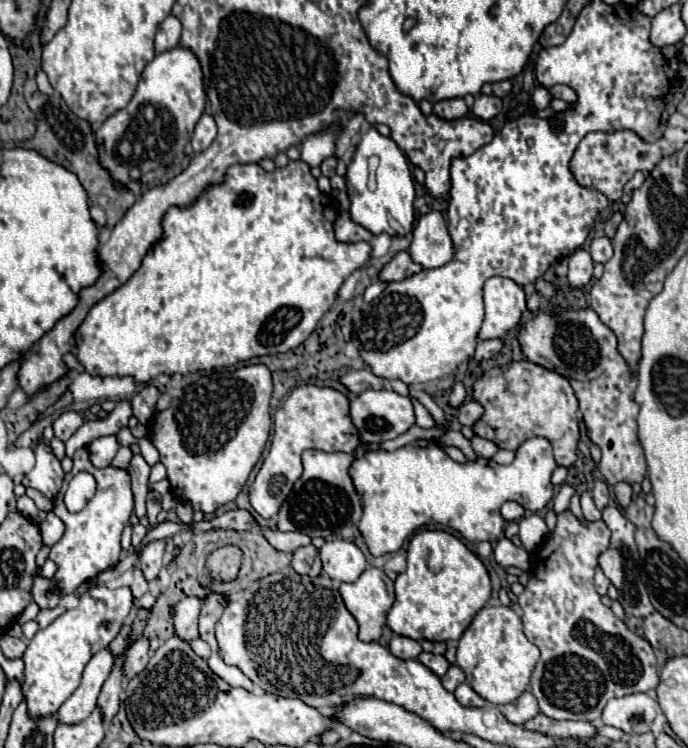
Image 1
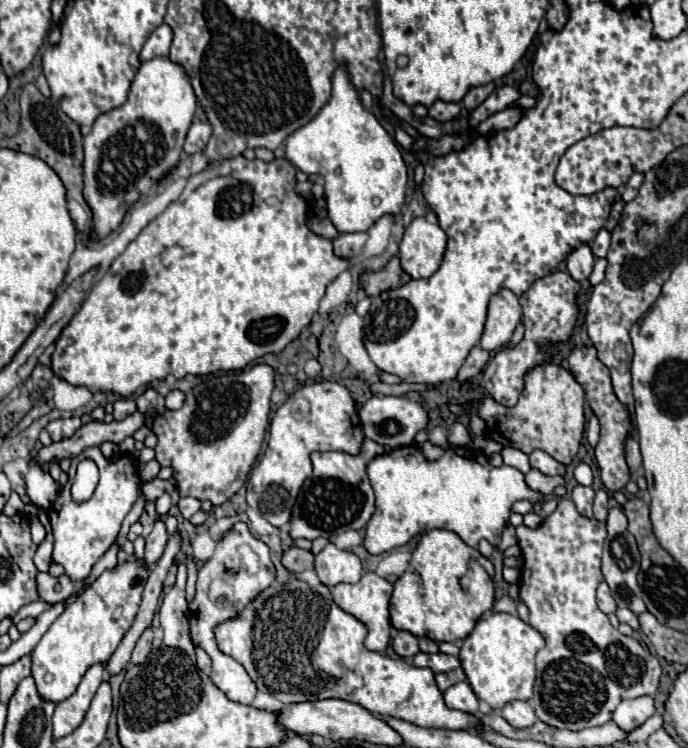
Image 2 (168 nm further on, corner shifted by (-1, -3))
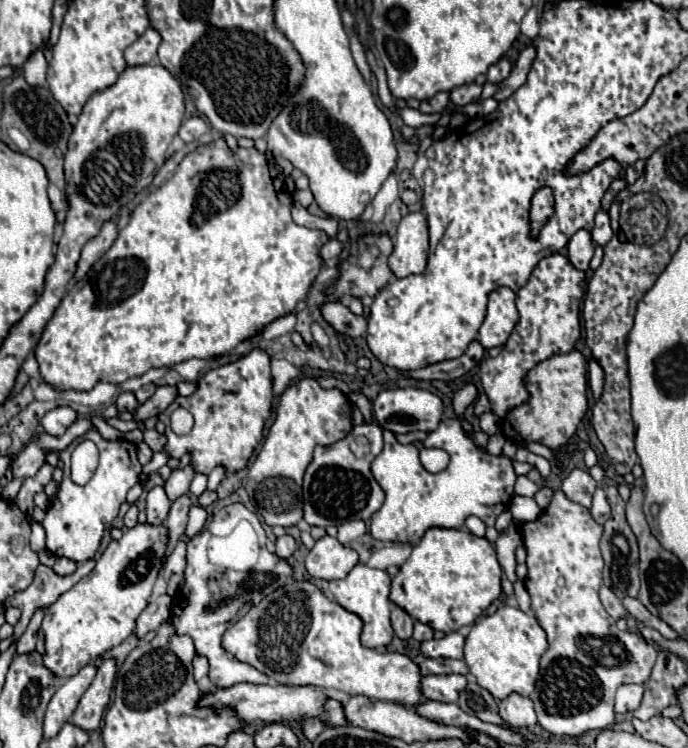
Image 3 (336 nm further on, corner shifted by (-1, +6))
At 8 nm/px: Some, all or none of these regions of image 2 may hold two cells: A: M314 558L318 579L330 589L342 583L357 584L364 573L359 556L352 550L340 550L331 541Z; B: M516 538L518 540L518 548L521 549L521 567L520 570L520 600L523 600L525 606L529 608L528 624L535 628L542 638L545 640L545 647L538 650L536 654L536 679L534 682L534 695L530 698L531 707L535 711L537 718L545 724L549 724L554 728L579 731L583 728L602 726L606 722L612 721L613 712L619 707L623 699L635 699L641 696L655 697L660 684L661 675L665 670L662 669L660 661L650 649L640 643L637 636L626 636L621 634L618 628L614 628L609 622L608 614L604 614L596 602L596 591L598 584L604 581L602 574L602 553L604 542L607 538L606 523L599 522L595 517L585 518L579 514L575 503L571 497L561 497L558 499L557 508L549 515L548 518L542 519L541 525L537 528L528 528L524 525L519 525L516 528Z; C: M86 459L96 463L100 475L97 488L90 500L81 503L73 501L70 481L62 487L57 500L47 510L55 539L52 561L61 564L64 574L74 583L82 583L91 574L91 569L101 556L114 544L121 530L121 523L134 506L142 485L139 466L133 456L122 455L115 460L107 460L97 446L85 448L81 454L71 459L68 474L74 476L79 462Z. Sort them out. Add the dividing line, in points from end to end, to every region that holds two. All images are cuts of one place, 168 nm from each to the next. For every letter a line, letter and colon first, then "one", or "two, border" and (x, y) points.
A: one
B: one
C: one

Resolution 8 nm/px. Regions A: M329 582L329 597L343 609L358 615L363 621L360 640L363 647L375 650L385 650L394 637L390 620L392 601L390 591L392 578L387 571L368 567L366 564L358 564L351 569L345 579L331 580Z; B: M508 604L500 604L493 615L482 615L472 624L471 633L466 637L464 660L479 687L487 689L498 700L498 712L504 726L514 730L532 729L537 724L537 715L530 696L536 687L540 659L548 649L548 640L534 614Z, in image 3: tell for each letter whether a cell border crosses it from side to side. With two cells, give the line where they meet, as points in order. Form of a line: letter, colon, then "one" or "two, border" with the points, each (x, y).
A: one
B: two, border (529, 697), (513, 692), (498, 700)

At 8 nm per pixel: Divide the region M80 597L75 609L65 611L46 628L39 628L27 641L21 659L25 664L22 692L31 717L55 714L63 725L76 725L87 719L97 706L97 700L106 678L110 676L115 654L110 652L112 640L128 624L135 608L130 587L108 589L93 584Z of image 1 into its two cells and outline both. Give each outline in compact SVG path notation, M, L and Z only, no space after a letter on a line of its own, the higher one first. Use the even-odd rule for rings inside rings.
M93 584L80 597L75 609L65 611L46 628L39 628L32 640L27 641L26 651L21 659L25 664L25 679L22 692L31 717L46 717L57 714L60 705L76 691L81 678L95 653L107 649L112 640L128 624L135 608L130 587L108 589L103 584Z
M102 649L90 658L84 669L81 683L60 705L56 714L63 725L76 725L87 719L97 706L97 700L106 678L110 676L115 654L110 649Z

